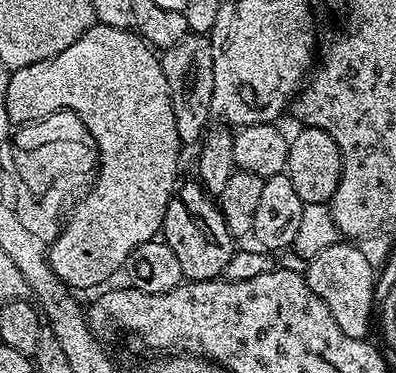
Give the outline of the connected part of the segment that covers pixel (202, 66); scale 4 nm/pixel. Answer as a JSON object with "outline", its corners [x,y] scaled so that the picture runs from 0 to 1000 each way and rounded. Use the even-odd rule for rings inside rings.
{"outline":[[[480,86],[452,118],[422,129],[404,147],[412,204],[422,204],[422,236],[432,257],[432,290],[442,290],[442,343],[452,354],[460,394],[495,394],[518,367],[523,340],[533,327],[538,292],[533,290],[533,247],[543,236],[543,161],[533,150],[533,118],[515,91]]]}

